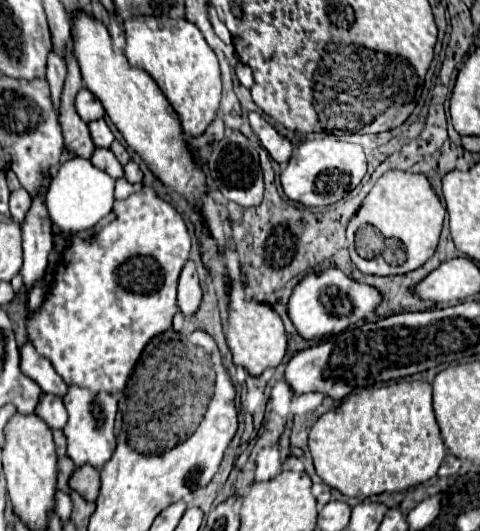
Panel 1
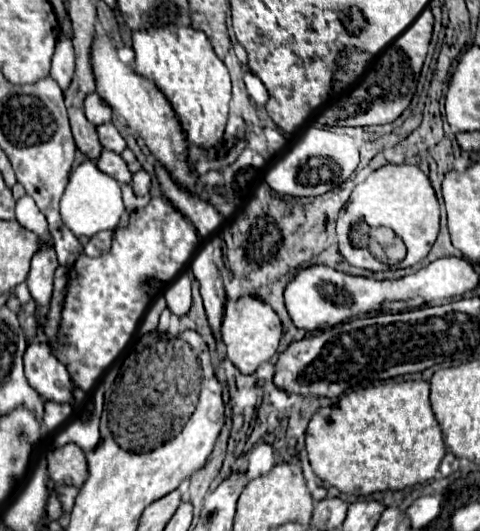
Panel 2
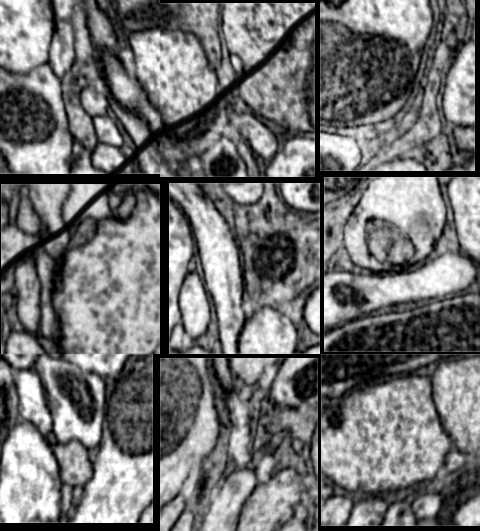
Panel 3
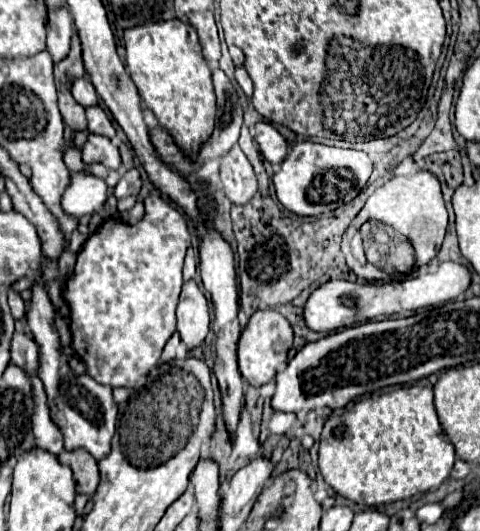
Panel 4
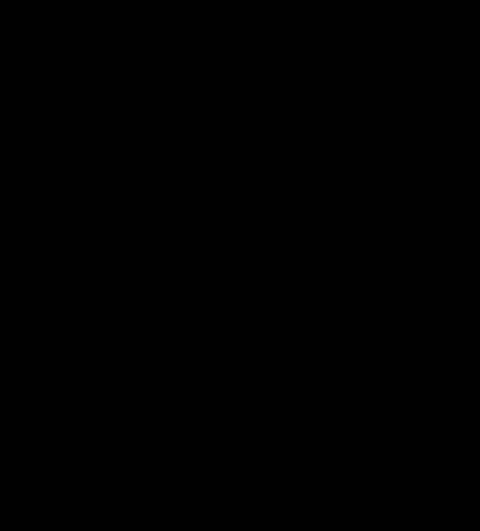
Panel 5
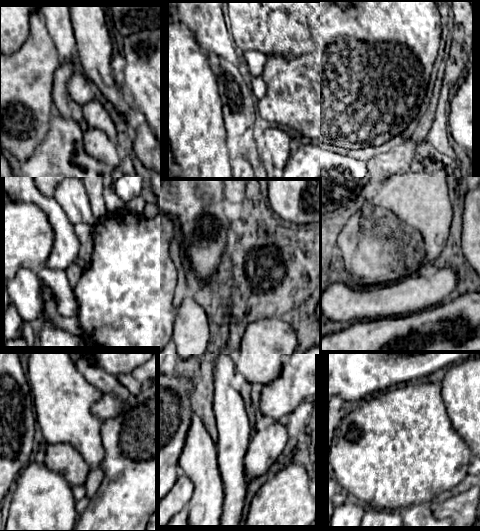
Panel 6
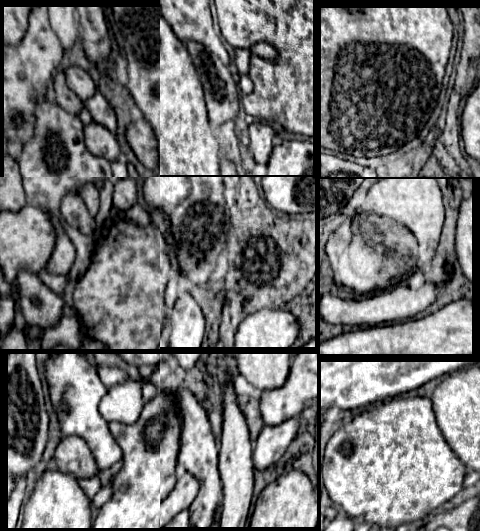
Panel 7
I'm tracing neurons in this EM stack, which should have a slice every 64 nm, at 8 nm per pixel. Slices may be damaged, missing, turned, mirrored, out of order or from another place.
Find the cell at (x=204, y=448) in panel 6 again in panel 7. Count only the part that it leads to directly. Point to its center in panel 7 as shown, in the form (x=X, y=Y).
(x=199, y=455)

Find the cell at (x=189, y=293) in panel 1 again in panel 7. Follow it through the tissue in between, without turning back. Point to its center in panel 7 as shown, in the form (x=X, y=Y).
(x=188, y=323)

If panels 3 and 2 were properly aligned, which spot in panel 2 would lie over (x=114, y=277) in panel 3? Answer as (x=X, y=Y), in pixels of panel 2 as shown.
(x=131, y=288)

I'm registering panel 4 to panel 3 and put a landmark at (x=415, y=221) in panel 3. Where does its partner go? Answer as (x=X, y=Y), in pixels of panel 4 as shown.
(x=415, y=228)

